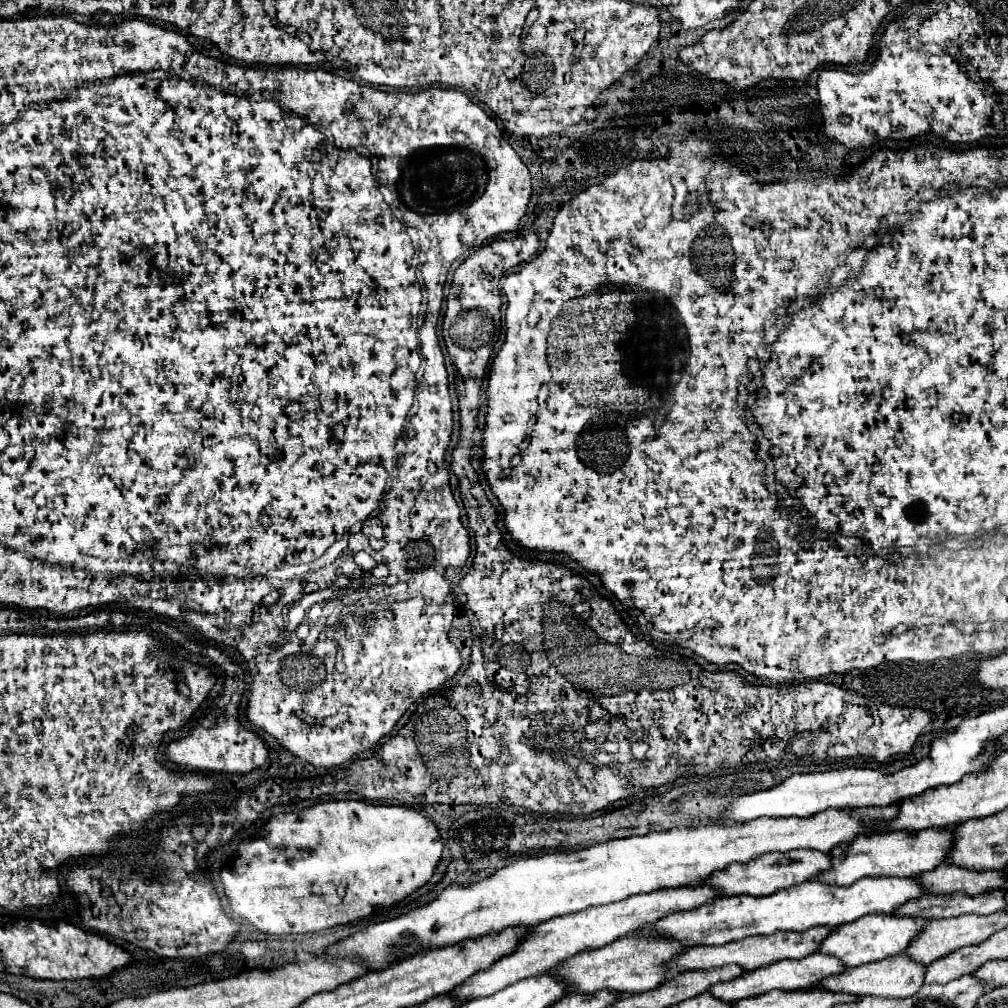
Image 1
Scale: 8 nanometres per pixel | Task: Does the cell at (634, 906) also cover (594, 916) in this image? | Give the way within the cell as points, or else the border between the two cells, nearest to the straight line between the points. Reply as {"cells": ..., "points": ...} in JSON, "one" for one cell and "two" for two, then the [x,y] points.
{"cells":"one","points":[[613,910]]}

